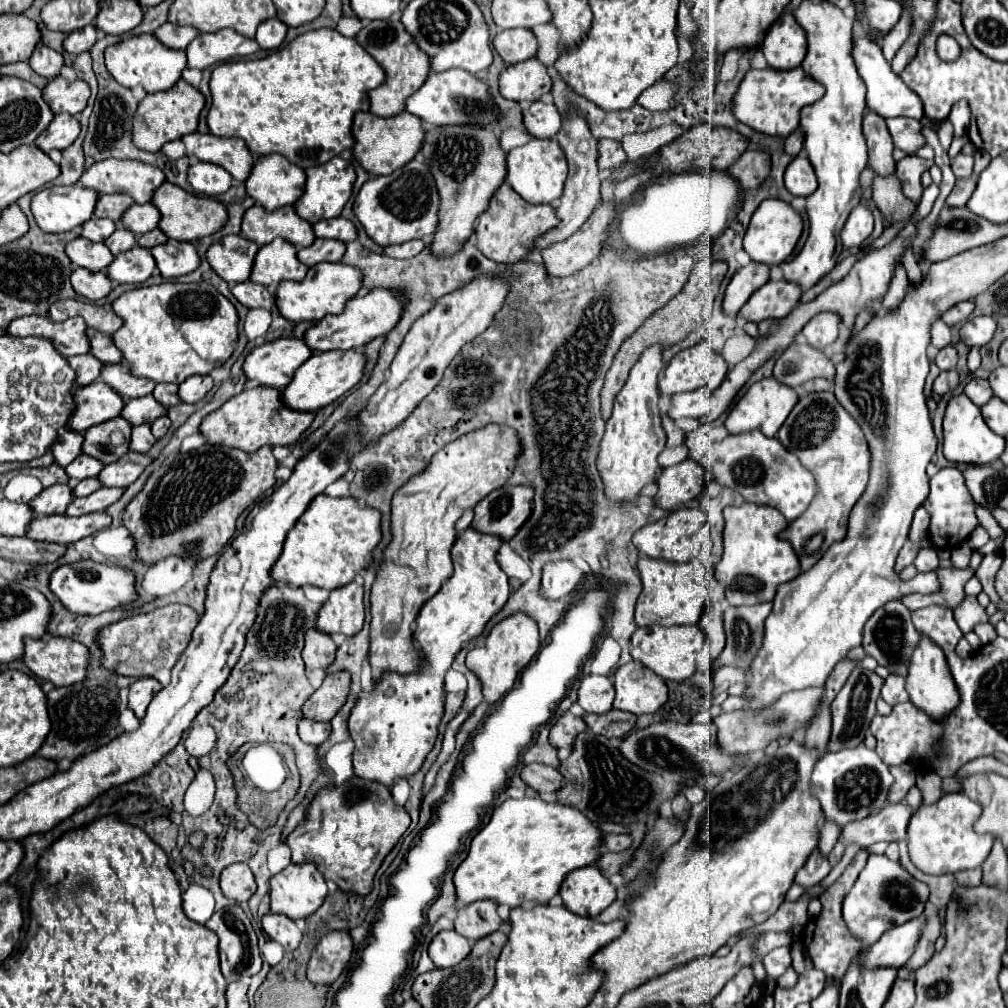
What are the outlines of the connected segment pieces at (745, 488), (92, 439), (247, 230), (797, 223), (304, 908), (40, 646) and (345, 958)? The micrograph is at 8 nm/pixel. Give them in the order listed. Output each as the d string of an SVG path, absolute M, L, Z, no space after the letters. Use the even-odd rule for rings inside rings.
M758 429L740 435L726 435L722 441L714 441L706 455L710 455L708 461L712 465L714 481L720 487L728 487L756 505L774 507L788 521L800 517L816 495L814 477L802 467L798 457L786 451L776 437L764 437Z
M116 417L90 427L84 433L82 449L86 455L92 455L104 461L104 465L108 465L128 451L130 433L132 433L132 425L124 417Z
M254 205L244 215L242 235L254 241L258 247L272 243L276 237L282 237L296 249L302 249L312 245L312 241L316 239L312 233L312 225L304 221L290 205L274 211L264 211L260 205Z
M766 199L754 211L752 221L746 229L744 251L752 257L752 261L758 261L758 263L766 263L766 265L782 263L792 255L792 251L802 235L802 229L804 229L804 223L802 223L800 213L796 213L788 203L784 203L780 199Z
M290 863L270 879L272 913L284 913L292 921L306 919L326 899L328 887L312 863Z
M48 637L48 639L26 639L24 649L24 661L32 669L32 673L44 681L52 681L56 687L68 687L74 683L80 683L88 677L88 661L90 651L86 645L80 645L78 641L64 639L64 637Z
M328 931L312 951L308 961L308 979L312 983L330 985L344 971L352 955L352 939L348 931Z

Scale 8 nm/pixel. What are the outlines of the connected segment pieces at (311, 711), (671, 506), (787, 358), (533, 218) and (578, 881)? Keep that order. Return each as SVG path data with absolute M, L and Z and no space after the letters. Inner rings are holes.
M330 673L322 687L304 703L304 717L314 721L330 721L346 703L350 693L350 677L348 673Z
M686 459L678 465L662 469L662 473L658 477L658 493L654 497L654 503L656 503L656 507L660 507L664 511L674 511L678 505L684 505L684 503L696 499L702 493L702 489L704 489L704 469L696 461Z
M790 345L786 351L782 351L774 365L774 379L788 387L798 387L818 377L834 381L834 375L834 363L822 351L810 345Z
M502 183L494 193L488 209L480 215L476 225L476 247L488 259L504 265L512 265L524 261L532 241L540 237L540 233L548 233L548 229L556 227L556 209L552 205L532 205L524 201L508 183Z
M596 865L572 871L558 895L568 911L582 917L596 917L616 899L614 887Z

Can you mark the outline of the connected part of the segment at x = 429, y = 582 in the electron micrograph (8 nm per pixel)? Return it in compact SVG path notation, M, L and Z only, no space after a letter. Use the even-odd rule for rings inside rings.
M486 425L484 429L462 435L460 439L448 443L438 451L424 473L412 477L404 487L394 493L392 499L392 543L384 551L384 563L370 593L370 667L372 683L376 685L384 673L416 673L422 667L422 653L414 645L412 625L420 607L442 587L442 583L452 575L450 549L456 541L456 521L462 517L466 507L474 507L488 493L502 487L512 475L516 459L520 455L520 443L516 431L504 425Z

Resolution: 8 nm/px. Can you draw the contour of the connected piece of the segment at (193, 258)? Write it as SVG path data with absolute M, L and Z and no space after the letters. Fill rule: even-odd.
M174 239L154 247L152 255L156 259L156 267L166 279L192 273L200 265L200 257L192 243L182 243Z

